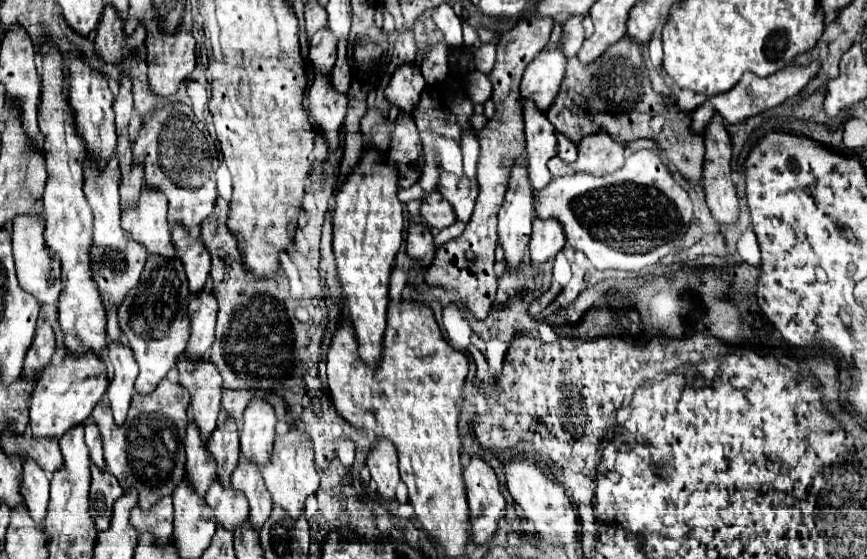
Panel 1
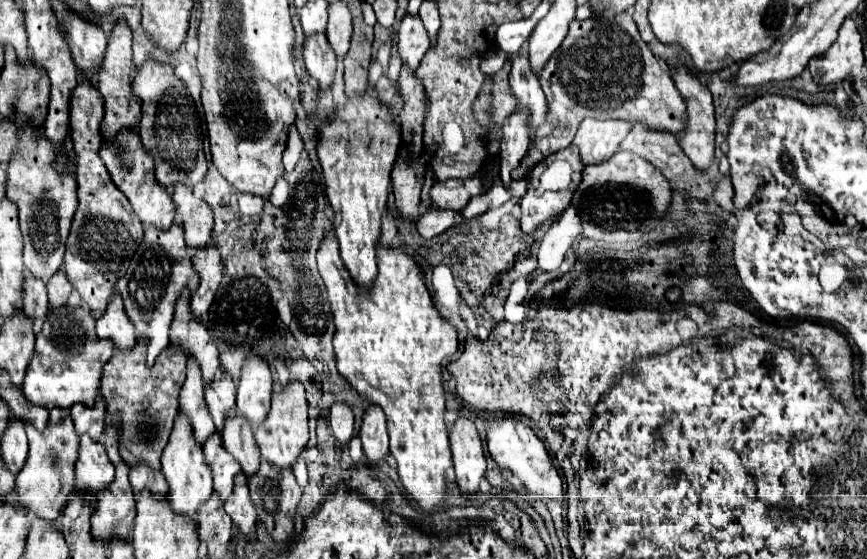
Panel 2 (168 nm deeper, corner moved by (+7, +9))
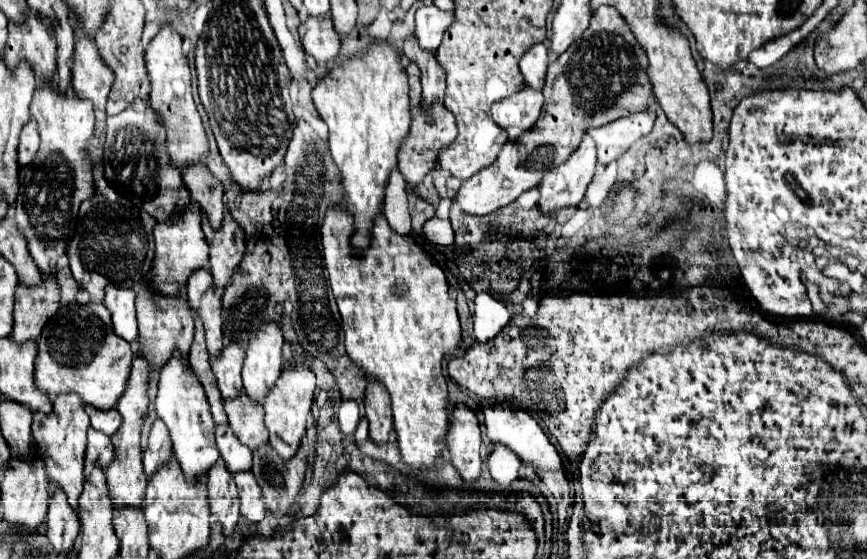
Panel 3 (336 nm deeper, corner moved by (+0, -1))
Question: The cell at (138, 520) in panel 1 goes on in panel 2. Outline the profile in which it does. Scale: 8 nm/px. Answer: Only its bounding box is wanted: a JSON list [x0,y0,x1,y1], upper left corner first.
[129,464,167,498]

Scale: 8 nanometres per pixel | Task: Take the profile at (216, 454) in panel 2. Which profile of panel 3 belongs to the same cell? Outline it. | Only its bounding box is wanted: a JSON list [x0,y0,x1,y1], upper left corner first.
[216,426,252,474]

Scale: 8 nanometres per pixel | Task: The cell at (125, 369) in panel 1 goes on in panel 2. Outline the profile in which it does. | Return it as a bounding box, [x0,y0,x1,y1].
[97,296,135,350]

